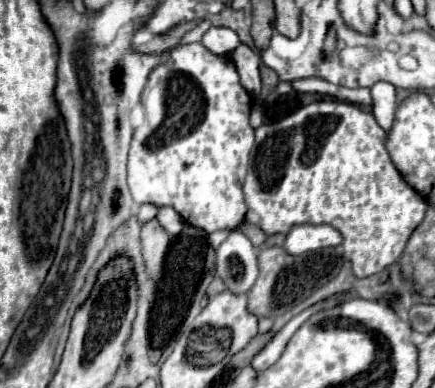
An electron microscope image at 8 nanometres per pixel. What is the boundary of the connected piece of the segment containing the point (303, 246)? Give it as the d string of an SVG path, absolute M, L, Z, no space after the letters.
M297 225L293 227L283 243L283 249L291 255L317 251L325 247L337 247L341 233L329 225Z

